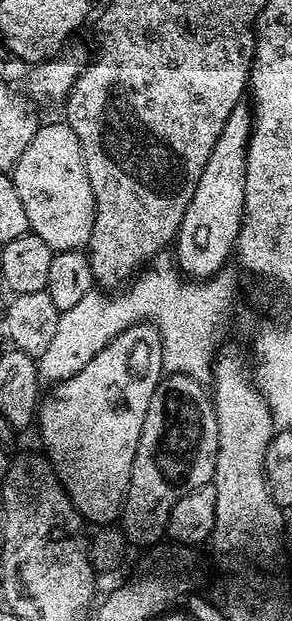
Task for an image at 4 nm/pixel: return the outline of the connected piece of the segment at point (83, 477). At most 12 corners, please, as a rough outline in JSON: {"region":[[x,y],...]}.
{"region":[[157,328],[121,331],[37,411],[46,457],[88,523],[120,517]]}

